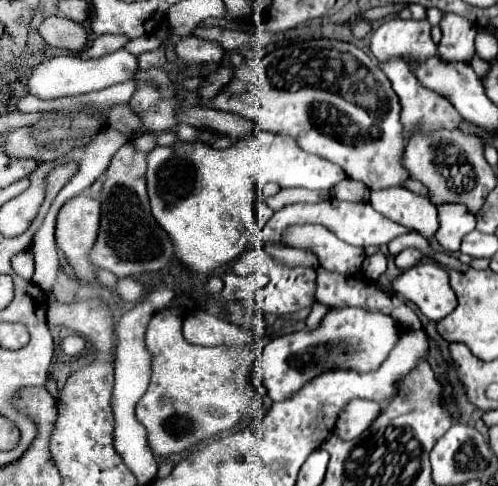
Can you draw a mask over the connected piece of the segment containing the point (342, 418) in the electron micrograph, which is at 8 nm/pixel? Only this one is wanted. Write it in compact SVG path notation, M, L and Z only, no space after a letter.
M366 399L350 401L339 415L335 435L343 441L351 441L359 437L363 431L371 427L371 423L381 415L385 407L381 403Z

